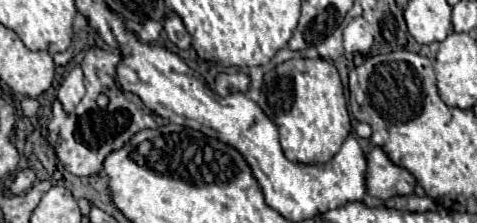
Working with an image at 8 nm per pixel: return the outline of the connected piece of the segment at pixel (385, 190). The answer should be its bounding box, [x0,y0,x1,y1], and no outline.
[366,148,416,200]

